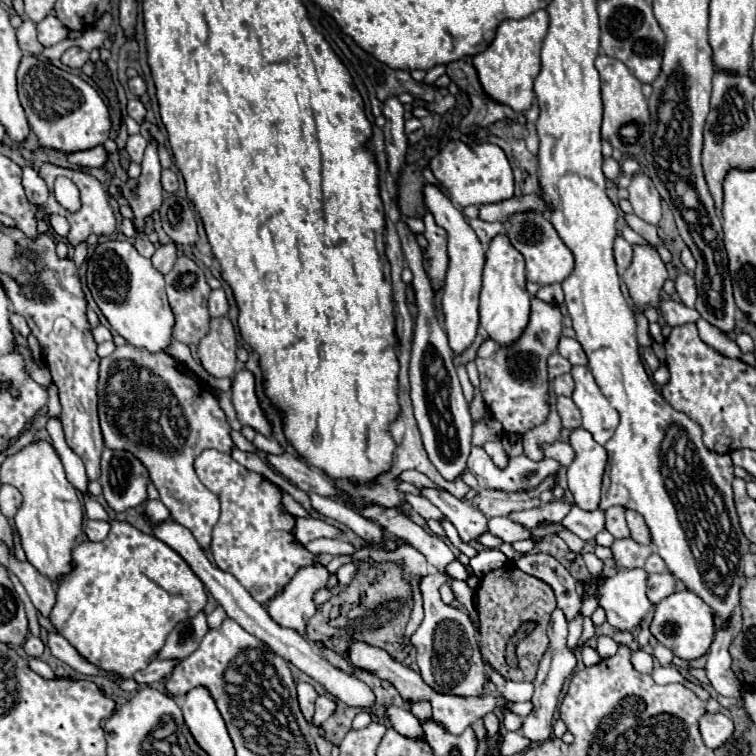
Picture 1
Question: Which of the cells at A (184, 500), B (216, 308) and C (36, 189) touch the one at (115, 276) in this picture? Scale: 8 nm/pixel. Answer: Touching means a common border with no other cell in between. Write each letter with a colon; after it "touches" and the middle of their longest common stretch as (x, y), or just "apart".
A: touches (146, 348)
B: apart
C: apart

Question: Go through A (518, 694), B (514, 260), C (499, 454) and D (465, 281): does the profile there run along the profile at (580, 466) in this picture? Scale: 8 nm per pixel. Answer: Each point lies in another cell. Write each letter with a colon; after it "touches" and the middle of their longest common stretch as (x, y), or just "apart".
A: apart
B: apart
C: apart
D: apart

